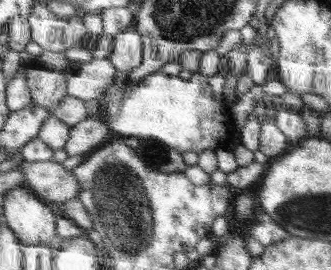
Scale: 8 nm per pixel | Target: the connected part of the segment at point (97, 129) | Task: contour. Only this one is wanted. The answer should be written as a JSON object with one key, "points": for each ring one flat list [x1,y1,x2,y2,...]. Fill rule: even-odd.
{"points":[[92,109,86,120,71,127,70,137,63,149,67,151,68,156,86,157,103,144,109,133,110,130,101,122,100,112]]}

